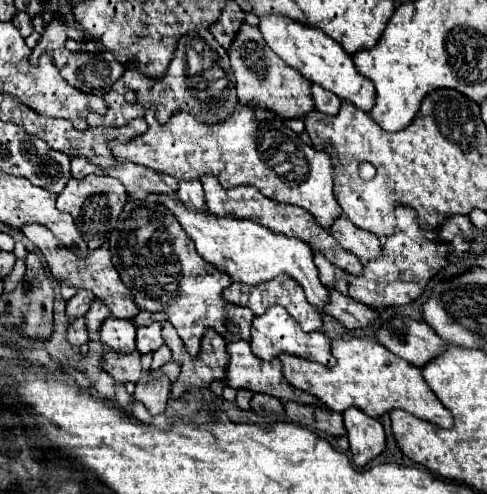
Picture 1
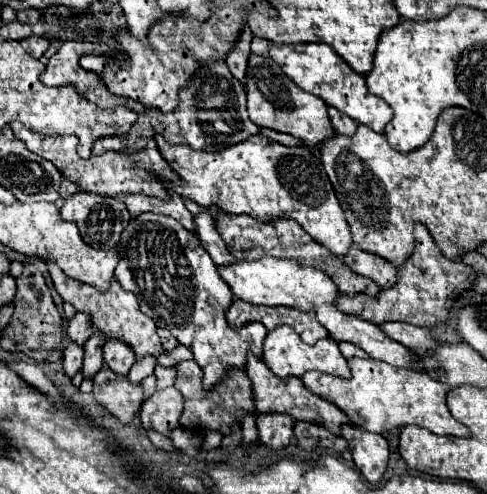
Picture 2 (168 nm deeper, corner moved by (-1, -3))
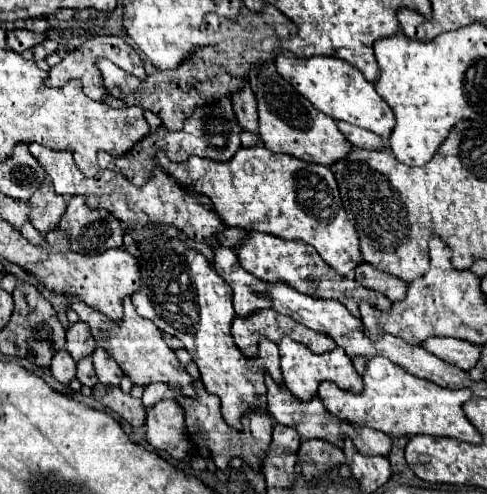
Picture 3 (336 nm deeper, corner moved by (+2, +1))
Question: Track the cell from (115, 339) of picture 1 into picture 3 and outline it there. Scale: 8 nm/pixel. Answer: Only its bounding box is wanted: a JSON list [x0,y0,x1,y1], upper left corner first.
[92,347,124,385]

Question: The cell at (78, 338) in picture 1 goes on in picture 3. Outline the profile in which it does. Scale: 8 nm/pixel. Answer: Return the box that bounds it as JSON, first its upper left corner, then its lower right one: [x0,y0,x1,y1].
[50,351,76,385]

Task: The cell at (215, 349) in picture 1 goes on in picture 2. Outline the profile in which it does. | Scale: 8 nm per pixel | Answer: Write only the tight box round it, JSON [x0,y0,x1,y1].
[175,361,255,433]

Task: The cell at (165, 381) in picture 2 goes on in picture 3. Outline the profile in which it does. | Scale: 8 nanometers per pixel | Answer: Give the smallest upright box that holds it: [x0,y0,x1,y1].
[142,383,170,407]

